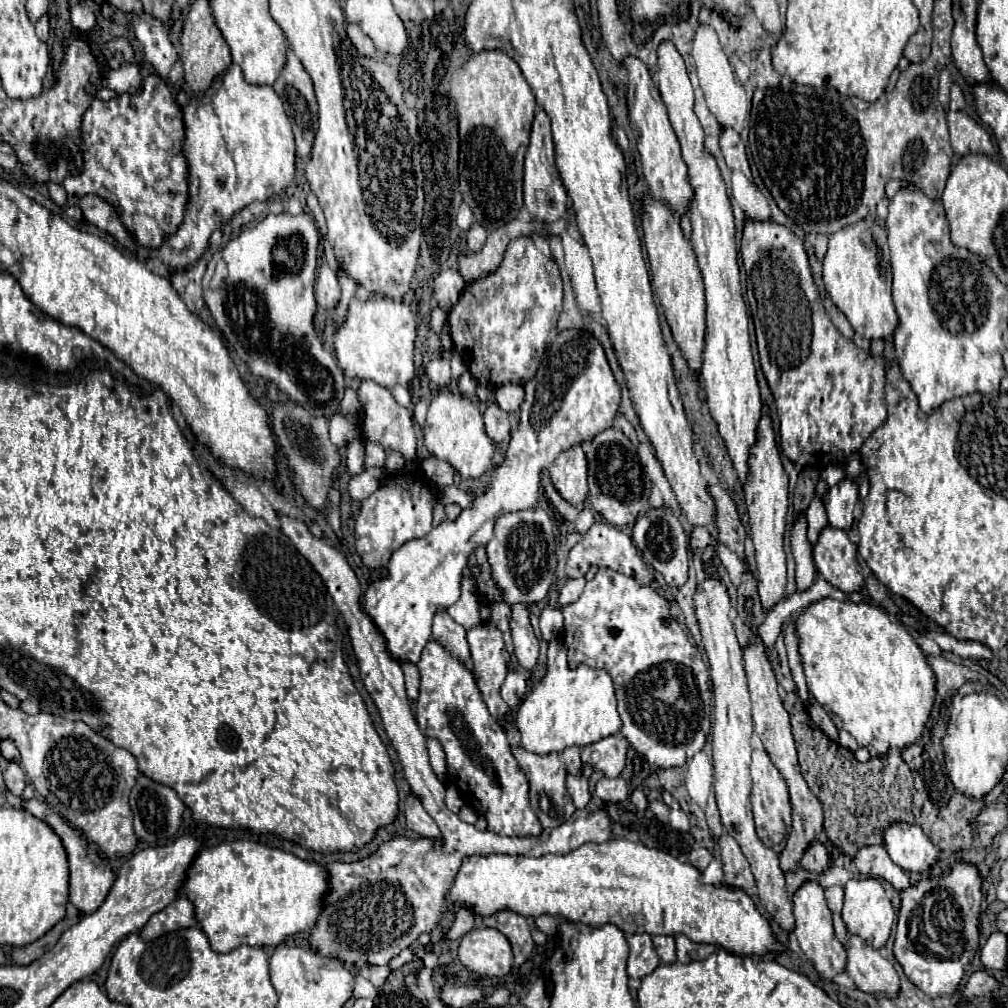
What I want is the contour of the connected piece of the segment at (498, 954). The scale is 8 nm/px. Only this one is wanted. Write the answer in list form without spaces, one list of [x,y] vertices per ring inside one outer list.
[[[489,927],[471,929],[461,939],[457,957],[463,967],[481,977],[503,977],[513,965],[513,953],[507,937]]]

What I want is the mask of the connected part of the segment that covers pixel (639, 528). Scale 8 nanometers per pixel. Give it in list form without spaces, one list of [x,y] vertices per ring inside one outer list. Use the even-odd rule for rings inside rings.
[[[665,507],[649,511],[645,515],[641,515],[633,527],[633,543],[637,545],[637,549],[643,553],[643,559],[663,577],[663,581],[671,587],[671,589],[679,589],[687,583],[687,547],[689,547],[689,539],[687,533],[679,521],[679,517],[675,517],[671,511],[667,511]]]

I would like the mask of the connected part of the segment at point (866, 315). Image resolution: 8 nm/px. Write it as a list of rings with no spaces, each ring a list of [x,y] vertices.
[[[873,217],[847,225],[829,237],[829,249],[823,259],[823,281],[831,301],[845,313],[857,335],[869,341],[893,335],[899,317],[891,299],[887,233]]]

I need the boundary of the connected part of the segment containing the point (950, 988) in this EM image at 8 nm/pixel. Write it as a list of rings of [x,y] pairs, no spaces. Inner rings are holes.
[[[955,863],[947,875],[923,879],[901,891],[893,953],[909,981],[927,997],[951,997],[979,947],[981,877],[973,865]]]

